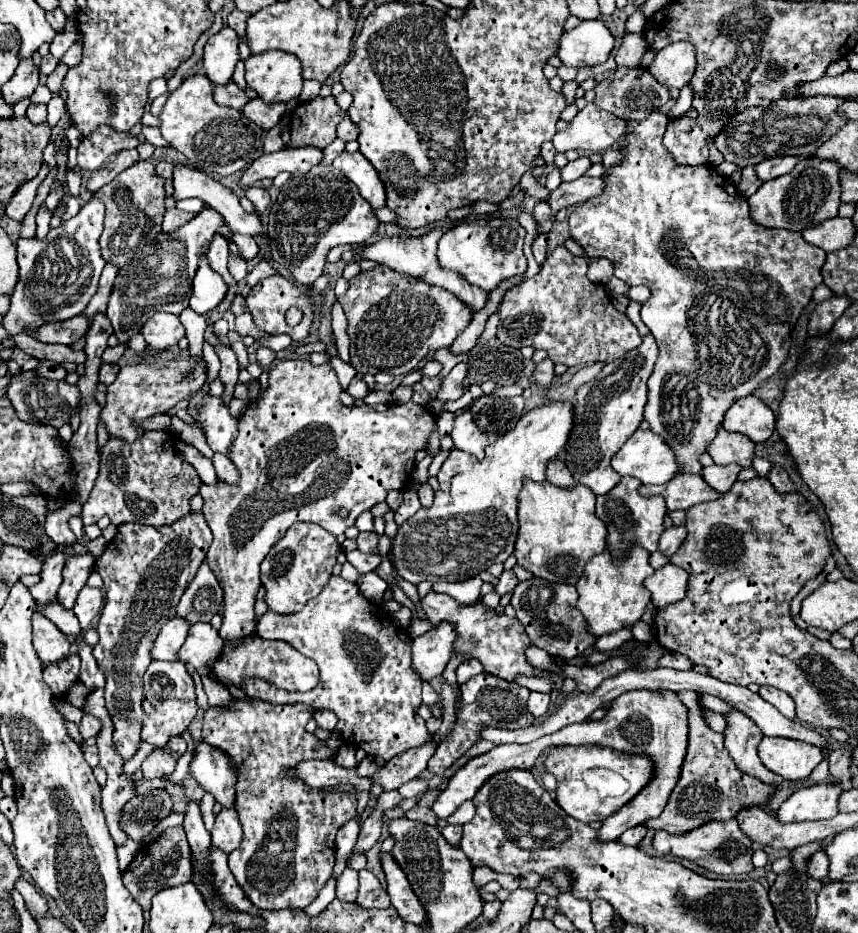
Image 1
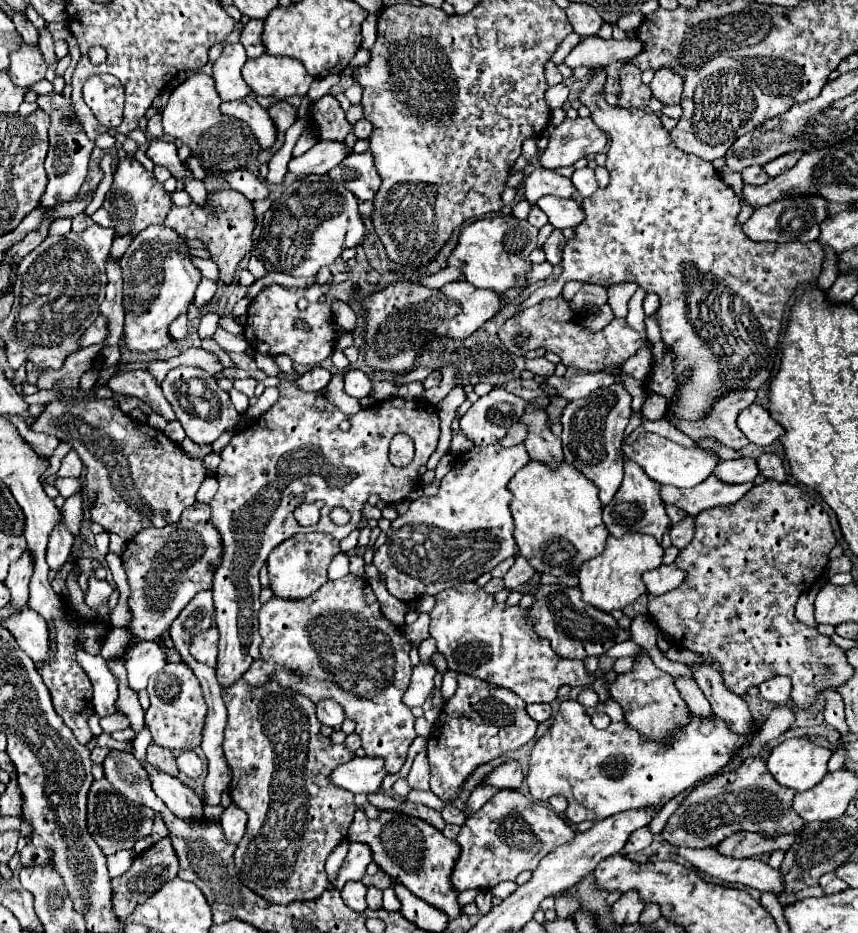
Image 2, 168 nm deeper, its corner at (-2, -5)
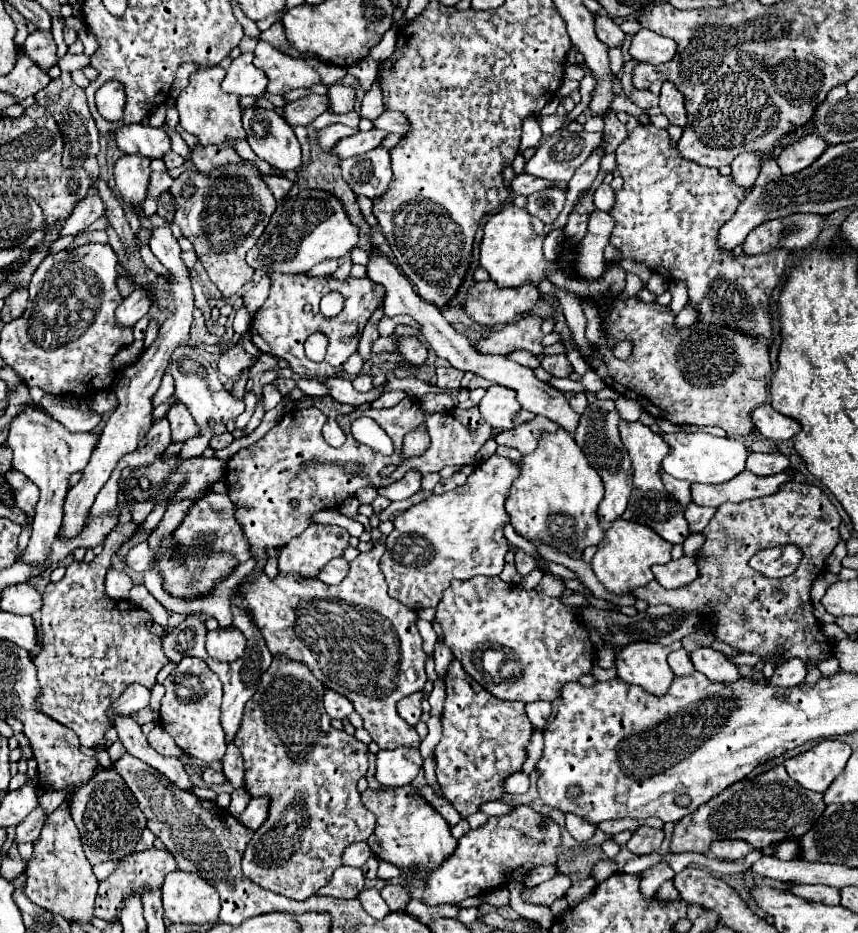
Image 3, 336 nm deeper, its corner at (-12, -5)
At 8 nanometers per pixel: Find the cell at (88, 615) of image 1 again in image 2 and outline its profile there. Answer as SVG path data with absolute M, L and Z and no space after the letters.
M91 573L91 577L89 577L89 591L87 591L87 595L85 595L87 605L89 605L91 609L97 609L99 605L107 603L107 599L109 599L111 593L113 593L113 587L111 587L107 581L97 579L95 573Z

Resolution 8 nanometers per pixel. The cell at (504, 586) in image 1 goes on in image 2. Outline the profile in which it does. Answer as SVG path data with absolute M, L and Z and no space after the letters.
M517 555L515 557L515 565L507 571L507 575L503 577L503 581L505 581L505 587L517 589L519 585L527 583L533 575L535 575L535 569L527 563L527 559L523 559L521 555Z

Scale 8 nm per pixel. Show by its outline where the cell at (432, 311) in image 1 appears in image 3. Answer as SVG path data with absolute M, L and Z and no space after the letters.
M481 281L469 289L469 295L463 303L463 311L477 325L495 327L497 323L511 323L523 313L531 311L537 299L537 287L529 287L529 283L523 283L515 289L507 289L497 287L493 281Z

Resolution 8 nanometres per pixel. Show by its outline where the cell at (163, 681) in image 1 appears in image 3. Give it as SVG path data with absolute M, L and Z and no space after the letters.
M185 657L165 679L165 697L161 699L161 725L175 743L191 757L205 763L221 759L225 753L225 733L221 727L221 681L197 657Z

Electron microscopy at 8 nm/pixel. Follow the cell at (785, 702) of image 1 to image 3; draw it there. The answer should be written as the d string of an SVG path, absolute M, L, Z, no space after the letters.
M789 659L789 663L781 665L781 667L775 667L775 675L771 677L771 685L773 687L797 687L803 683L807 675L807 669L805 665L801 663L801 659Z

